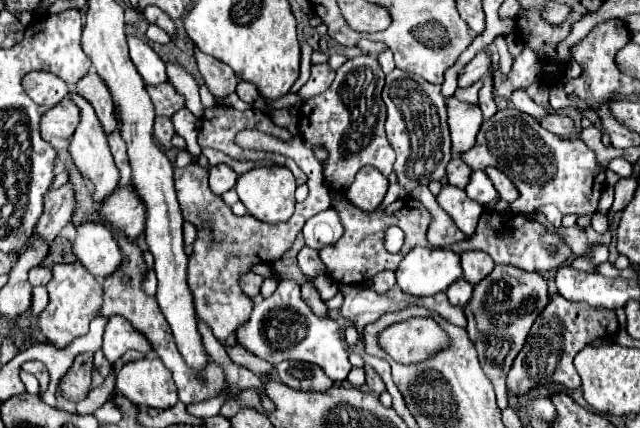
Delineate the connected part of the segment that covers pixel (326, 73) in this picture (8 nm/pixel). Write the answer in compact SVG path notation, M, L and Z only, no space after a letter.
M314 64L312 66L312 74L310 74L310 80L300 88L300 100L296 104L296 108L306 100L306 98L312 98L320 92L324 92L334 80L334 70L328 68L328 64Z

